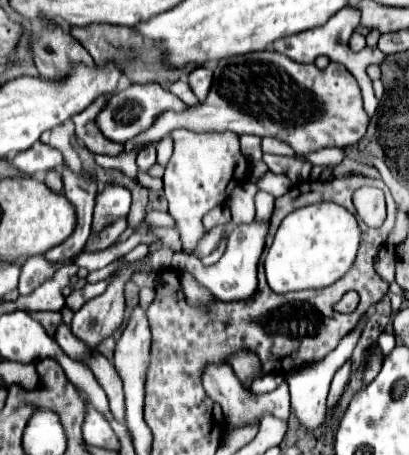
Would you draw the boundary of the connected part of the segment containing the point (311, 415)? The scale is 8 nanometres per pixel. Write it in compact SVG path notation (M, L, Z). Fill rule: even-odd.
M365 312L365 314L361 316L361 322L357 322L357 326L355 326L345 338L341 338L341 342L337 344L337 348L335 348L329 356L325 356L325 360L319 360L319 362L315 362L313 366L303 368L299 374L295 374L295 376L289 378L289 394L291 394L293 412L295 412L295 416L299 418L299 422L301 422L307 430L315 430L315 428L319 428L319 426L325 422L325 414L327 414L325 398L327 398L327 392L329 392L331 378L333 378L333 374L337 372L337 368L339 368L347 358L351 358L351 352L353 352L353 348L355 348L355 344L357 344L357 340L359 340L359 336L361 336L361 332L363 332L367 320L369 320L369 312Z

